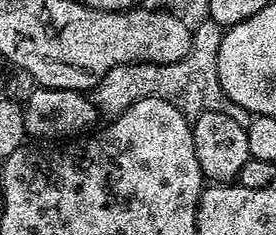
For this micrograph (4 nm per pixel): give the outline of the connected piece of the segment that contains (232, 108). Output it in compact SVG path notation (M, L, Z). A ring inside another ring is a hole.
M204 20L194 27L191 36L191 51L176 62L156 64L155 62L127 62L123 66L105 72L105 76L95 85L93 101L100 115L114 116L125 112L134 102L142 98L160 98L169 100L189 120L205 112L221 112L225 116L233 116L237 124L248 126L252 114L241 104L233 104L225 96L221 88L221 80L217 76L217 52L221 48L221 40L225 33L224 27L216 22Z

